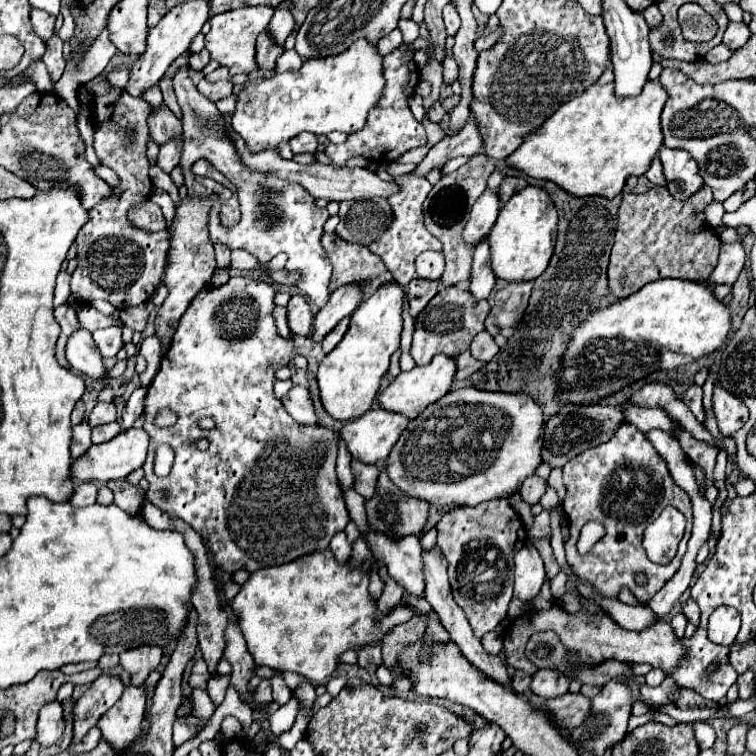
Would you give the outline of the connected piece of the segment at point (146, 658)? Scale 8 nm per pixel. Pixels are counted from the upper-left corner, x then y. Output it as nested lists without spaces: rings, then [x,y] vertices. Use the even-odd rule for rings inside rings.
[[[138,646],[120,654],[120,666],[132,674],[132,684],[142,686],[162,658],[160,646]]]

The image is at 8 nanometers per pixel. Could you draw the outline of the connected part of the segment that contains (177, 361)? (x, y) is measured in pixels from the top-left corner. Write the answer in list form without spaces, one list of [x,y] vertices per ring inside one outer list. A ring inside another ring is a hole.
[[[232,276],[222,288],[202,290],[180,318],[172,344],[162,356],[160,368],[144,398],[144,430],[150,436],[148,458],[142,466],[150,482],[146,498],[166,514],[190,524],[210,548],[214,564],[230,574],[240,568],[256,572],[326,550],[332,536],[342,532],[350,522],[336,478],[336,432],[324,426],[300,426],[292,422],[292,416],[286,414],[282,402],[272,392],[276,380],[274,372],[292,360],[294,350],[290,338],[280,338],[276,334],[272,318],[274,294],[276,290],[272,284],[242,276]],[[160,408],[174,410],[178,422],[170,428],[154,426],[154,414]],[[200,418],[212,418],[216,426],[212,430],[200,430]],[[202,438],[210,442],[208,450],[196,448],[196,442]],[[162,442],[170,444],[176,452],[172,472],[166,478],[158,478],[152,470],[154,450]],[[314,446],[316,458],[306,458],[304,452]],[[162,490],[168,490],[168,498],[162,496]]]

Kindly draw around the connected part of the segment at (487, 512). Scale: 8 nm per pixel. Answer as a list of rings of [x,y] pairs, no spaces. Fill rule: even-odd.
[[[506,498],[482,502],[480,506],[460,506],[442,516],[436,526],[440,552],[448,562],[448,576],[452,582],[452,596],[456,604],[466,612],[476,638],[494,630],[506,616],[512,600],[512,566],[514,552],[526,542],[528,534],[518,514],[512,510]],[[488,542],[488,544],[474,544]]]

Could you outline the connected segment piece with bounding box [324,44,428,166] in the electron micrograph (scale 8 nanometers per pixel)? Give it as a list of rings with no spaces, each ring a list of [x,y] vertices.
[[[402,44],[396,52],[388,54],[382,62],[384,66],[384,94],[380,98],[380,102],[376,102],[376,106],[368,112],[368,122],[364,124],[362,130],[348,134],[346,142],[342,144],[328,144],[328,148],[324,150],[326,156],[336,164],[336,166],[344,166],[344,162],[352,156],[366,156],[374,162],[394,162],[398,160],[398,156],[402,156],[404,152],[418,148],[418,146],[426,146],[428,138],[424,132],[424,126],[412,116],[410,108],[408,108],[408,98],[414,94],[416,84],[420,80],[420,72],[418,66],[414,62],[414,48],[408,44]]]

